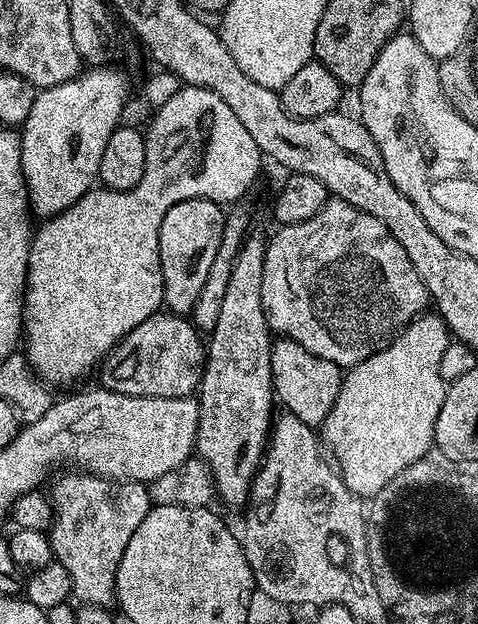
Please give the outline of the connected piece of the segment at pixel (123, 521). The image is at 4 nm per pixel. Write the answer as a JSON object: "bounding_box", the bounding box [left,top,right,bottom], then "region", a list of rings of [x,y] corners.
{"bounding_box":[47,470,151,608],"region":[[[69,470],[61,475],[52,481],[53,525],[47,533],[53,547],[54,561],[67,566],[71,574],[73,596],[79,598],[81,604],[94,604],[100,608],[112,605],[117,594],[117,563],[119,558],[123,558],[123,550],[127,550],[127,542],[131,542],[131,534],[135,534],[139,522],[147,518],[151,507],[149,489],[141,482],[107,480],[103,476],[94,476],[92,472],[80,470]]]}

